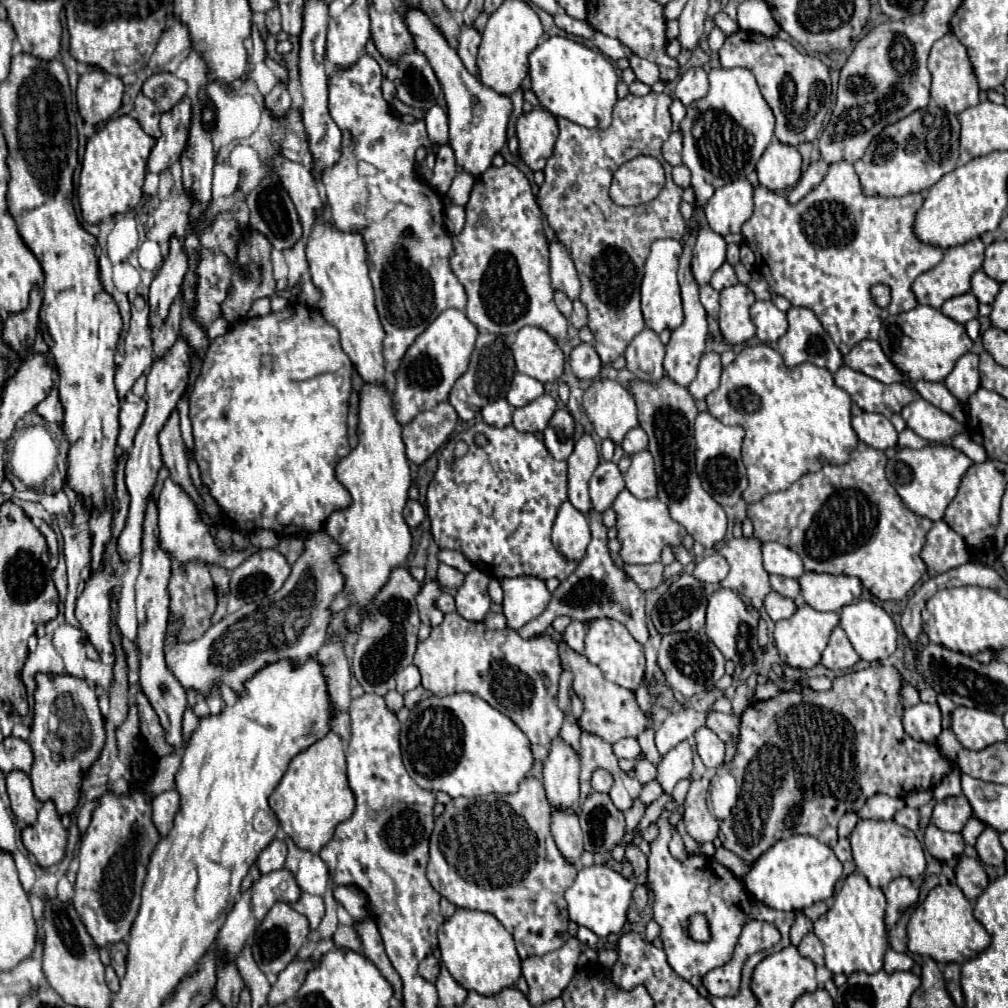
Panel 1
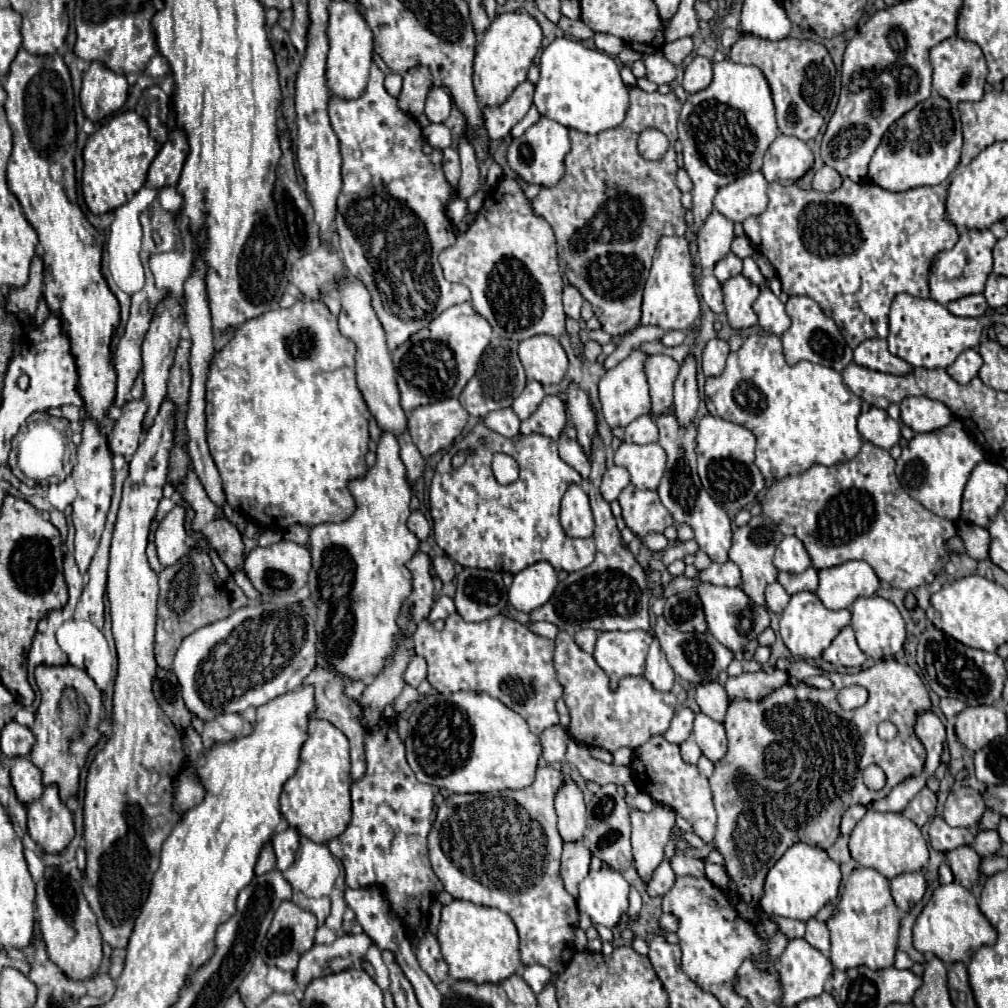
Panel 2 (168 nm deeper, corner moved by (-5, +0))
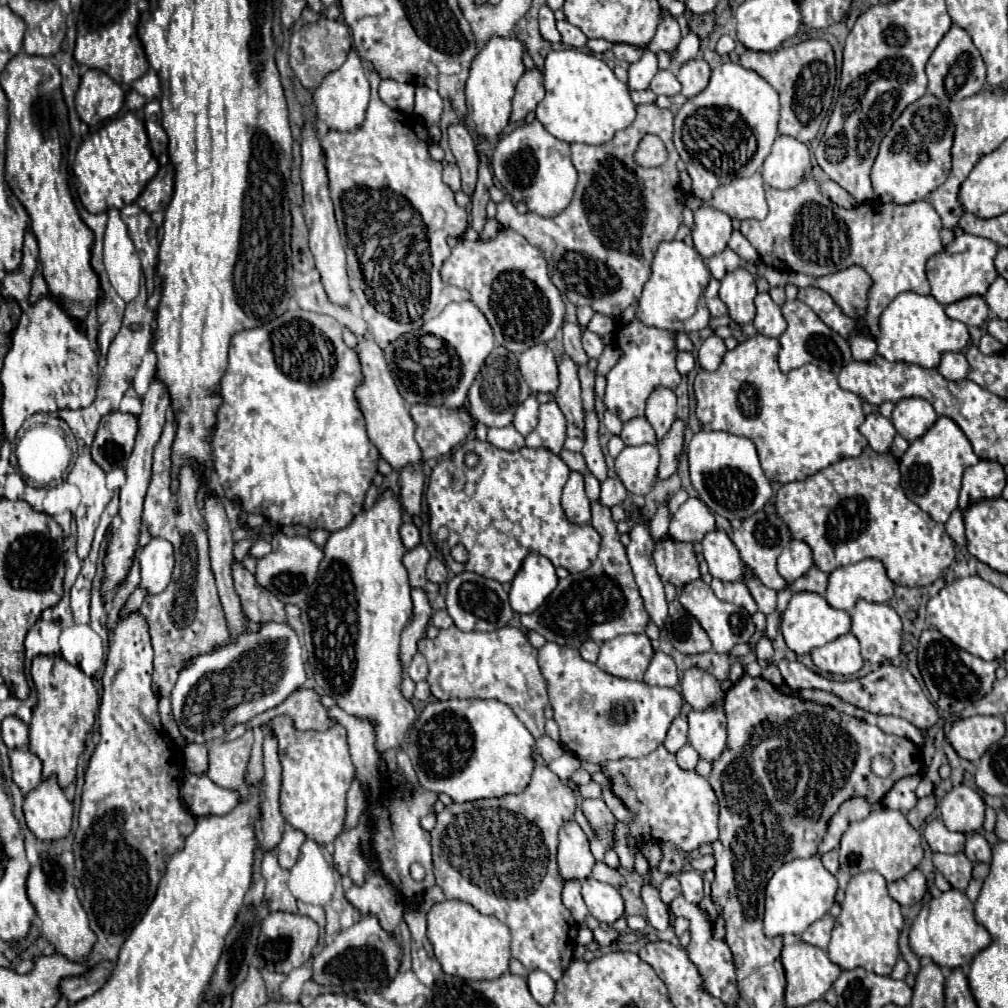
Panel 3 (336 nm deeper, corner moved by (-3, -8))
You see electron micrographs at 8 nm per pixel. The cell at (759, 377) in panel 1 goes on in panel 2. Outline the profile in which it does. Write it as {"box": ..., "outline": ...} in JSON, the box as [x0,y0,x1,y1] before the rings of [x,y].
{"box":[704,335,864,483],"outline":[[[750,335],[738,351],[730,351],[724,371],[718,377],[708,377],[704,385],[706,407],[710,415],[738,423],[750,429],[758,439],[756,467],[762,471],[768,483],[786,475],[798,475],[812,465],[836,465],[850,461],[858,455],[864,439],[856,429],[860,415],[860,397],[854,395],[842,381],[842,375],[830,367],[800,361],[798,365],[786,365],[778,335]]]}

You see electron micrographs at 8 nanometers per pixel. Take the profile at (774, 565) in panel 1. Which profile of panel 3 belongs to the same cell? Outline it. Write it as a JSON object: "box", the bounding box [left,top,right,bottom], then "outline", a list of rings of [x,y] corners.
{"box":[778,539,812,581],"outline":[[[792,539],[782,555],[778,557],[778,573],[786,579],[786,581],[794,581],[798,577],[802,577],[810,567],[812,567],[812,551],[806,543]]]}

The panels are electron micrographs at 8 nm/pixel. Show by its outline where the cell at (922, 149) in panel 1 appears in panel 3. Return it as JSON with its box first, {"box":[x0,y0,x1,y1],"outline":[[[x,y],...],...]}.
{"box":[870,93,954,205],"outline":[[[926,93],[908,105],[880,143],[880,151],[870,175],[876,199],[882,203],[906,205],[928,197],[948,179],[952,167],[952,139],[954,125],[950,123],[950,115],[942,109],[940,99]]]}

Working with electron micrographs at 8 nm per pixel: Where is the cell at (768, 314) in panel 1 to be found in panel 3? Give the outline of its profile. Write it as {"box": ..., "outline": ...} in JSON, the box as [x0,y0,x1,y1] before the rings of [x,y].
{"box":[754,293,786,339],"outline":[[[758,293],[754,303],[756,303],[756,317],[754,317],[756,331],[764,337],[778,339],[786,329],[786,321],[780,313],[780,307],[772,301],[768,293]]]}

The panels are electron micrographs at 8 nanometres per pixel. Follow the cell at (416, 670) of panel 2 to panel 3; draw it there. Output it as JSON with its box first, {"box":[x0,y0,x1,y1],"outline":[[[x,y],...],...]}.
{"box":[406,653,428,683],"outline":[[[416,653],[416,655],[414,655],[414,659],[412,659],[412,663],[410,663],[410,667],[406,669],[406,673],[408,673],[408,677],[410,677],[414,683],[424,681],[424,679],[426,679],[426,675],[428,675],[428,663],[426,663],[424,655]]]}

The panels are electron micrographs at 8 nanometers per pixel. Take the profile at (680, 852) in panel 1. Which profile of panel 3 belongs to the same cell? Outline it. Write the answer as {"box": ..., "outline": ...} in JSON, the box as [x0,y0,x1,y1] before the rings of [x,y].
{"box":[678,869,704,903],"outline":[[[684,869],[678,875],[678,881],[682,885],[682,895],[690,903],[700,903],[704,899],[704,887],[702,887],[702,875],[694,869]]]}

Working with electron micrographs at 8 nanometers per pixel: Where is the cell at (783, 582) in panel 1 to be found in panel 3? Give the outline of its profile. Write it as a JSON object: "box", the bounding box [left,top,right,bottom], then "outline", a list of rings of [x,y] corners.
{"box":[788,567,828,595],"outline":[[[812,567],[804,577],[796,579],[794,583],[790,583],[788,587],[792,589],[792,593],[800,593],[800,591],[812,591],[818,595],[824,595],[828,585],[828,573],[822,573],[818,567]]]}

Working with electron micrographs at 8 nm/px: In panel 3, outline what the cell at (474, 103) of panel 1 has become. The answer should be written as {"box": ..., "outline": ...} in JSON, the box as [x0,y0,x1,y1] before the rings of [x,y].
{"box":[510,69,544,123],"outline":[[[538,69],[526,71],[522,79],[516,85],[516,95],[512,101],[512,115],[510,123],[520,123],[530,111],[536,109],[536,105],[544,99],[544,85],[542,85],[542,73]]]}

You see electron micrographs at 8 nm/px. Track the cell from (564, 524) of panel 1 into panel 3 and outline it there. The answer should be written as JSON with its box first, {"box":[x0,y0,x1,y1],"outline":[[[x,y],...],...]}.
{"box":[562,473,590,525],"outline":[[[570,473],[564,493],[562,493],[562,509],[568,517],[568,521],[576,525],[588,525],[590,523],[590,501],[584,493],[584,479],[580,473]]]}

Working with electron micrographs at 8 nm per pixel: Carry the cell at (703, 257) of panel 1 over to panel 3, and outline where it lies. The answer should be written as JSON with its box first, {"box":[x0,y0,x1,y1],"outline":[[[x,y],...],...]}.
{"box":[692,205,732,259],"outline":[[[702,205],[694,211],[694,227],[692,227],[692,241],[696,251],[702,259],[710,259],[716,253],[722,253],[728,245],[732,235],[732,221],[726,213]]]}

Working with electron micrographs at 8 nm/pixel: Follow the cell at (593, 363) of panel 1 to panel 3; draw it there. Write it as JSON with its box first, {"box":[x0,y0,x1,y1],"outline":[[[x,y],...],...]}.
{"box":[582,329,604,359],"outline":[[[588,329],[582,333],[582,345],[584,345],[584,351],[590,359],[598,359],[602,355],[602,349],[604,349],[604,343],[600,339],[600,335],[596,333],[590,333]]]}

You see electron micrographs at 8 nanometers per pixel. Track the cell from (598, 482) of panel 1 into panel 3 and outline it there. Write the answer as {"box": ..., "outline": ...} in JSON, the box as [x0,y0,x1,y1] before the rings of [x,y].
{"box":[600,477,628,507],"outline":[[[618,477],[614,479],[606,479],[602,483],[602,491],[600,491],[600,503],[606,505],[606,507],[614,507],[614,505],[620,505],[624,503],[624,499],[628,497],[626,493],[626,487],[622,485],[622,481]]]}

